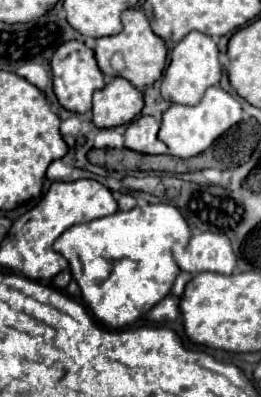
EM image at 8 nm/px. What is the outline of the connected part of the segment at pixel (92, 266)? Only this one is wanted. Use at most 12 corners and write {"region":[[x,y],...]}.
{"region":[[148,204],[68,228],[54,250],[94,316],[124,328],[180,274],[190,226]]}

